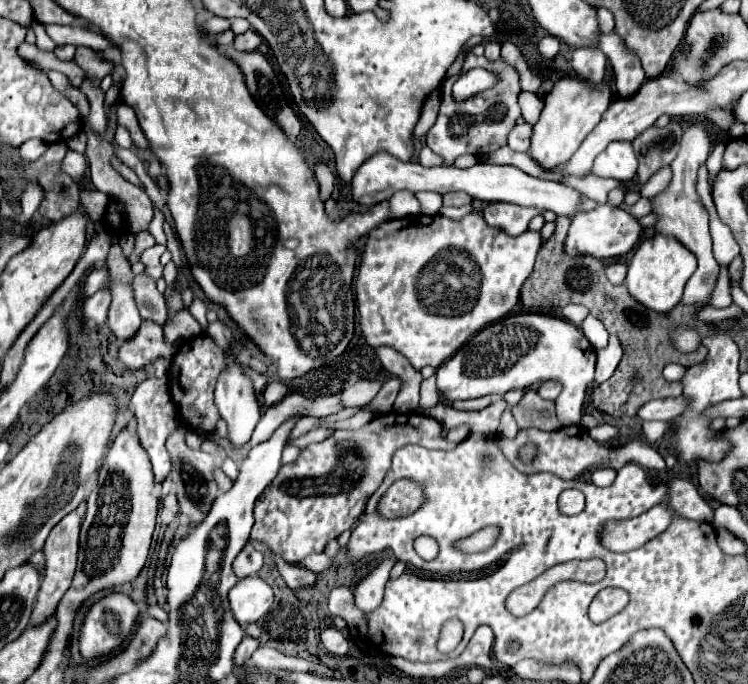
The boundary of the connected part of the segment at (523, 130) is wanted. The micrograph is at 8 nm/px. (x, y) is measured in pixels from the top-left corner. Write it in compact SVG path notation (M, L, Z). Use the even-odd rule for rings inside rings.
M523 123L523 125L515 125L511 129L511 133L507 135L507 145L513 151L529 151L529 137L531 137L531 125Z

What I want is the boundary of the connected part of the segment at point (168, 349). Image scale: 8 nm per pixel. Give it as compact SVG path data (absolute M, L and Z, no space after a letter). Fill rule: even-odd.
M143 321L139 333L119 347L119 365L129 371L139 371L151 367L157 359L171 361L175 351L177 345L165 341L161 325Z

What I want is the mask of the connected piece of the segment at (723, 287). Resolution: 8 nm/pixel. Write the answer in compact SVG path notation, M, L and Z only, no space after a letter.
M720 266L719 279L715 283L715 289L711 293L711 305L713 307L729 307L731 301L731 291L729 291L729 275L726 267Z

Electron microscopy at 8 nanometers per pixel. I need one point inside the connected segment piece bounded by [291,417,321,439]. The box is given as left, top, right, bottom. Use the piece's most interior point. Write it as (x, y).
(304, 425)

